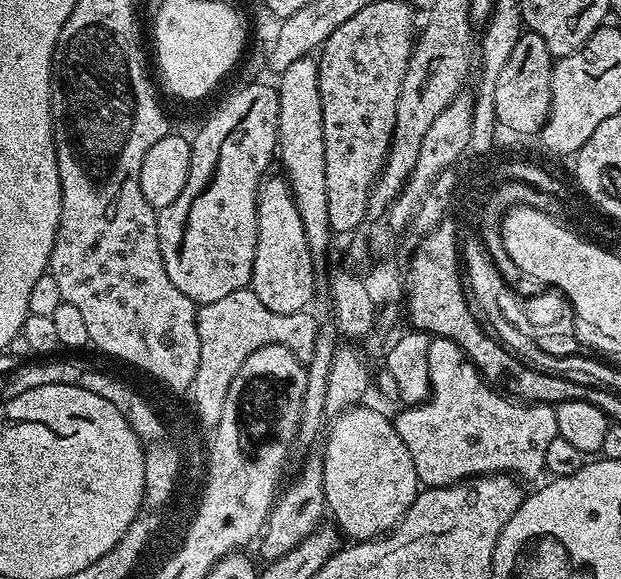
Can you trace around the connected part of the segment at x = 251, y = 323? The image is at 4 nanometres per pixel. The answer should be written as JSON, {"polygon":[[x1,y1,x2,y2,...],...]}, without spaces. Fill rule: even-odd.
{"polygon":[[250,288,231,292,229,296,224,296,220,300,203,302,197,307,197,312,200,368,196,368,192,387,195,410,193,413,196,415,197,421,207,428,220,424,228,388,232,384,240,364,244,364,244,360,248,360,248,356,252,356,252,352,256,352,256,348,283,346,293,354,308,360,314,351,320,325,319,319,314,319,310,315,309,309,291,314,272,312,272,308,267,308,260,301,260,296,256,296,253,289]]}

